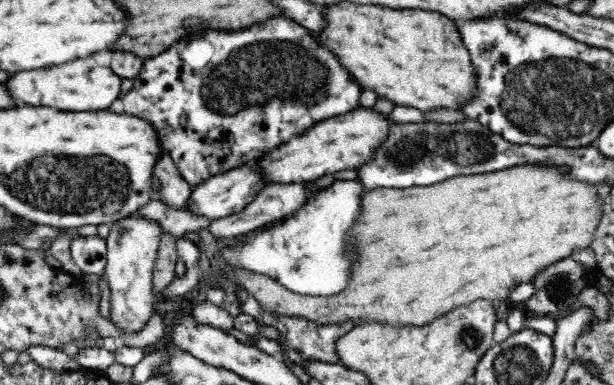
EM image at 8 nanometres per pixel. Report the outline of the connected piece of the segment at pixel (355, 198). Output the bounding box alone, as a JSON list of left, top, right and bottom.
[225,180,365,294]

